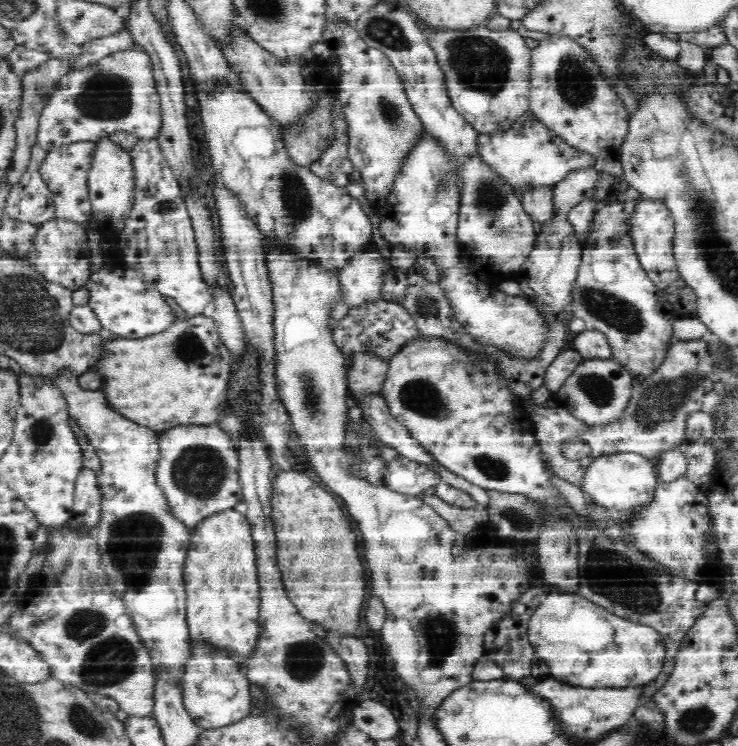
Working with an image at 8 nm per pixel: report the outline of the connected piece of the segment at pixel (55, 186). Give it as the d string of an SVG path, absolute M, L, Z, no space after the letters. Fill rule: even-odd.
M82 141L46 152L40 167L40 174L50 190L55 206L55 214L60 218L71 218L76 222L87 223L91 217L91 204L88 192L88 173L95 161L97 141Z

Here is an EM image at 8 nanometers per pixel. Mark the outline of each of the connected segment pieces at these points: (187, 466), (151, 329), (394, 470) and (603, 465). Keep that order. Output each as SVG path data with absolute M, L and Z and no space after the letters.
M218 425L180 426L157 437L160 458L156 484L166 497L168 513L183 524L189 537L212 515L234 509L243 502L238 451L228 432Z
M106 263L98 272L91 274L84 287L89 291L88 303L96 311L104 329L114 333L116 338L141 341L155 337L168 331L178 320L178 314L166 302L167 297L127 265Z
M401 455L388 463L384 480L386 489L416 497L442 482L440 473L432 465L412 461Z
M623 452L595 459L588 467L583 482L583 490L595 500L596 505L604 508L619 511L640 510L654 500L654 492L656 492L659 482L658 467L654 458L649 459L647 456L636 452Z

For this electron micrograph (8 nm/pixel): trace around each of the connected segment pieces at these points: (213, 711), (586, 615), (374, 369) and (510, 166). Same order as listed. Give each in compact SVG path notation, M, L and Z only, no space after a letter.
M193 646L194 658L188 662L187 673L183 678L183 701L188 712L202 729L215 729L242 720L252 710L252 697L249 691L251 682L247 673L240 670L236 662L220 650Z
M550 594L536 607L533 614L527 635L534 647L535 657L540 662L546 662L552 677L560 682L586 688L636 686L655 679L663 668L665 646L656 629L620 618L582 596Z
M372 355L352 356L352 365L347 373L347 388L350 394L356 392L378 392L388 370L388 362Z
M530 110L522 114L507 133L480 135L479 153L506 179L506 183L516 189L526 183L551 187L567 178L572 171L592 169L596 164L596 156L570 146L546 124L538 121Z

